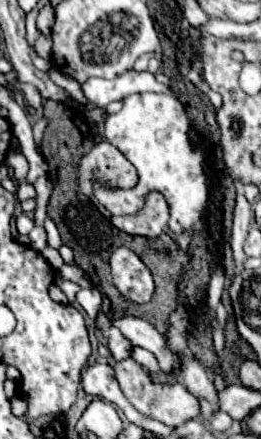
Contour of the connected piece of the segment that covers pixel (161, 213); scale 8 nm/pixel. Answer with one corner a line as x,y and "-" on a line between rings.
150,193
144,209
138,215
114,217
102,205
98,205
98,209
106,219
110,219
110,223
116,229
128,235
142,235
142,237
158,237
164,231
168,223
168,215
170,215
168,205
160,193

